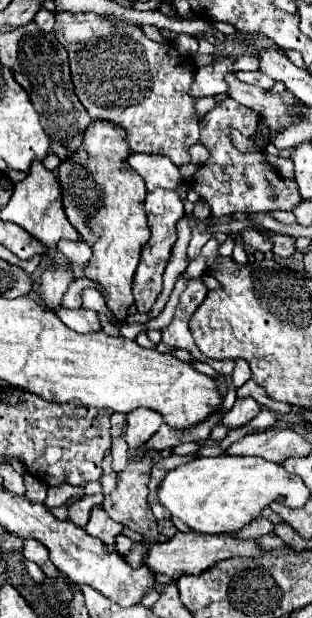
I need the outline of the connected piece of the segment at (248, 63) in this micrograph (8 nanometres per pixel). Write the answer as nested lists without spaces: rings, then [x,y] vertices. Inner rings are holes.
[[[238,56],[234,62],[234,72],[256,71],[258,60],[254,56]]]

